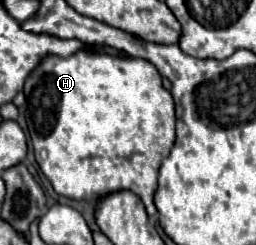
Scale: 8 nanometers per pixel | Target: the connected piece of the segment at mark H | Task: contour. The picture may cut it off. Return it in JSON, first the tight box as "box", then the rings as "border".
{"box":[24,49,174,216],"border":[[[82,49],[70,57],[48,55],[30,73],[24,85],[26,123],[42,173],[58,195],[76,201],[100,201],[116,191],[136,193],[149,216],[156,216],[154,191],[160,163],[174,145],[174,99],[162,87],[158,69],[144,59],[122,59]]]}

